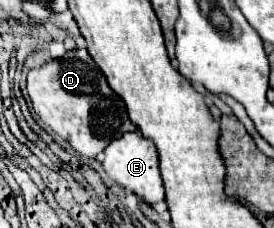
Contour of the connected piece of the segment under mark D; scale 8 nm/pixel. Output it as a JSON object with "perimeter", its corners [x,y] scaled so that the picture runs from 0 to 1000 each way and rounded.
{"perimeter":[[[248,219],[226,254],[212,263],[182,263],[161,272],[139,298],[117,298],[102,316],[102,421],[117,447],[124,491],[146,509],[146,526],[219,605],[248,614],[248,632],[263,640],[263,658],[292,684],[314,693],[350,693],[409,614],[438,605],[460,579],[496,579],[496,553],[474,535],[467,500],[460,500],[460,465],[445,447],[445,430],[431,430],[423,404],[401,395],[387,333],[358,307],[358,289],[343,281],[343,263],[328,254],[321,219]]]}

